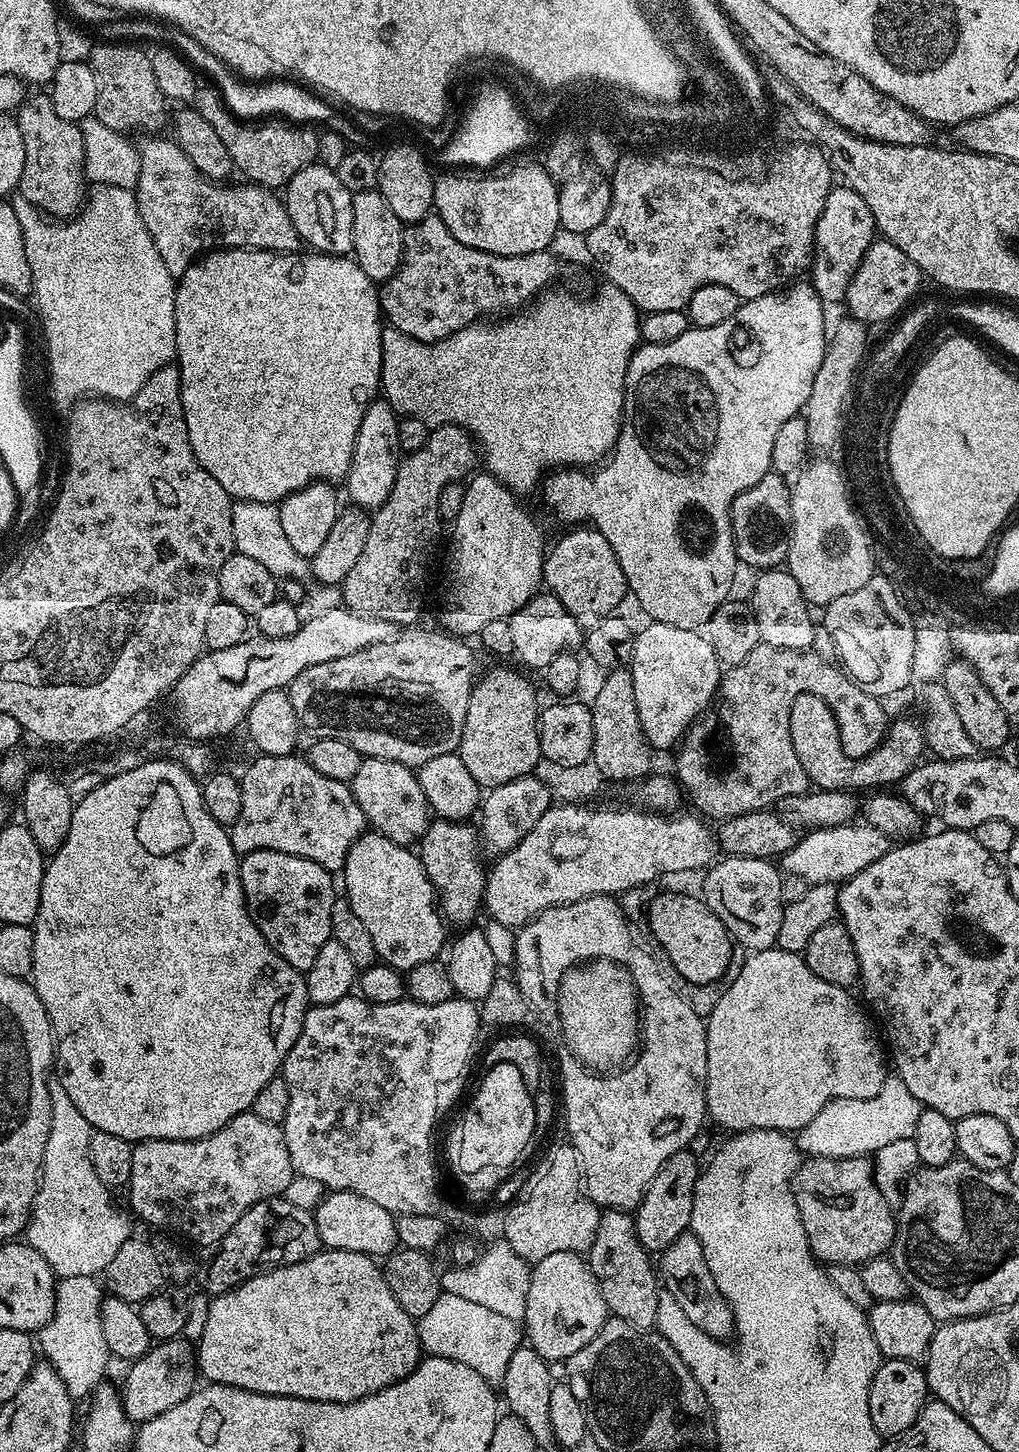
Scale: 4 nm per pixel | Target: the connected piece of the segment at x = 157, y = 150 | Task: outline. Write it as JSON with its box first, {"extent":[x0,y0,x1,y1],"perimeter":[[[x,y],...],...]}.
{"extent":[134,134,302,278],"perimeter":[[[152,134],[147,138],[141,139],[144,141],[139,141],[140,174],[134,191],[138,202],[138,214],[142,218],[142,226],[146,226],[146,230],[150,230],[150,238],[154,238],[154,246],[158,249],[158,258],[162,258],[162,262],[166,262],[166,270],[170,270],[173,278],[181,276],[197,258],[222,248],[265,248],[267,252],[301,251],[302,241],[298,230],[294,230],[294,222],[290,222],[290,214],[286,210],[283,199],[273,189],[262,188],[259,184],[251,182],[239,182],[240,184],[234,185],[233,188],[224,188],[228,186],[220,182],[207,180],[194,166],[194,162],[190,162],[190,158],[186,158],[184,151],[176,145],[175,139],[168,138],[168,140],[163,140],[162,137],[163,135],[160,134]]]}

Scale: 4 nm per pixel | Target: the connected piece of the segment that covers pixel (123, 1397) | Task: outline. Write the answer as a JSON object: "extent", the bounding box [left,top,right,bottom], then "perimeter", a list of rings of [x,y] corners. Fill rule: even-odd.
{"extent":[118,1338,198,1422],"perimeter":[[[180,1338],[153,1343],[144,1357],[131,1361],[129,1368],[132,1369],[125,1374],[124,1385],[121,1383],[118,1391],[124,1415],[133,1422],[149,1420],[178,1406],[193,1392],[198,1380],[193,1345]]]}

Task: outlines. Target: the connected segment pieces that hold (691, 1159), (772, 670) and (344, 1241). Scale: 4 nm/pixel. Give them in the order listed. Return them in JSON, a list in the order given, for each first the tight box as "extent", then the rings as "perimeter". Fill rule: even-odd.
[{"extent":[634,1150,702,1254],"perimeter":[[[685,1150],[666,1158],[666,1162],[662,1162],[662,1170],[654,1174],[654,1178],[644,1191],[643,1198],[640,1199],[640,1205],[635,1208],[634,1219],[638,1242],[642,1242],[642,1246],[649,1254],[667,1253],[673,1242],[683,1232],[689,1231],[692,1223],[694,1186],[702,1171],[701,1161],[696,1160],[699,1160],[697,1153],[691,1150]]]},{"extent":[674,642,890,822],"perimeter":[[[761,642],[754,650],[750,650],[750,655],[748,655],[743,662],[731,665],[731,667],[721,675],[720,686],[714,703],[701,715],[700,719],[695,720],[695,722],[688,727],[688,731],[684,733],[684,738],[680,741],[678,751],[675,753],[675,755],[677,754],[676,772],[674,771],[675,779],[678,781],[683,795],[687,797],[687,799],[688,796],[692,799],[693,806],[697,808],[695,811],[699,813],[701,817],[713,816],[716,822],[723,822],[729,820],[732,816],[741,816],[742,814],[762,812],[771,809],[773,806],[779,805],[786,798],[800,796],[802,793],[809,791],[810,785],[808,783],[808,775],[806,774],[806,770],[802,770],[798,745],[790,738],[790,706],[794,702],[794,698],[798,698],[798,694],[806,694],[807,692],[810,694],[818,694],[818,698],[822,698],[832,707],[832,713],[836,719],[836,728],[839,730],[840,737],[842,738],[842,746],[846,750],[846,754],[850,754],[855,760],[873,752],[879,744],[883,742],[885,736],[888,735],[890,716],[884,713],[884,708],[880,705],[883,703],[881,703],[877,697],[870,695],[868,692],[864,692],[859,684],[857,684],[847,672],[837,667],[832,660],[824,660],[811,650],[805,650],[803,652],[799,652],[798,650],[786,650],[785,648],[770,646],[769,644]]]},{"extent":[314,1191,398,1258],"perimeter":[[[329,1191],[321,1200],[320,1205],[314,1210],[318,1234],[321,1245],[325,1249],[337,1252],[361,1252],[364,1256],[373,1258],[387,1258],[396,1251],[398,1241],[396,1239],[396,1217],[391,1212],[382,1210],[375,1202],[370,1202],[370,1198],[362,1198],[353,1192]]]}]

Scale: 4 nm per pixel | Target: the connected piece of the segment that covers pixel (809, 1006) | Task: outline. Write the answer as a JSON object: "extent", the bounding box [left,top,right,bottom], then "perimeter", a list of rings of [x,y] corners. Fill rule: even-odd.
{"extent":[706,947,890,1134],"perimeter":[[[774,947],[751,953],[738,978],[734,978],[726,994],[718,998],[718,1006],[706,1018],[707,1119],[725,1128],[728,1134],[759,1128],[795,1134],[832,1100],[874,1098],[890,1075],[886,1048],[881,1037],[872,1033],[864,1017],[865,1009],[856,1005],[850,993],[848,988],[818,978],[799,952]]]}

